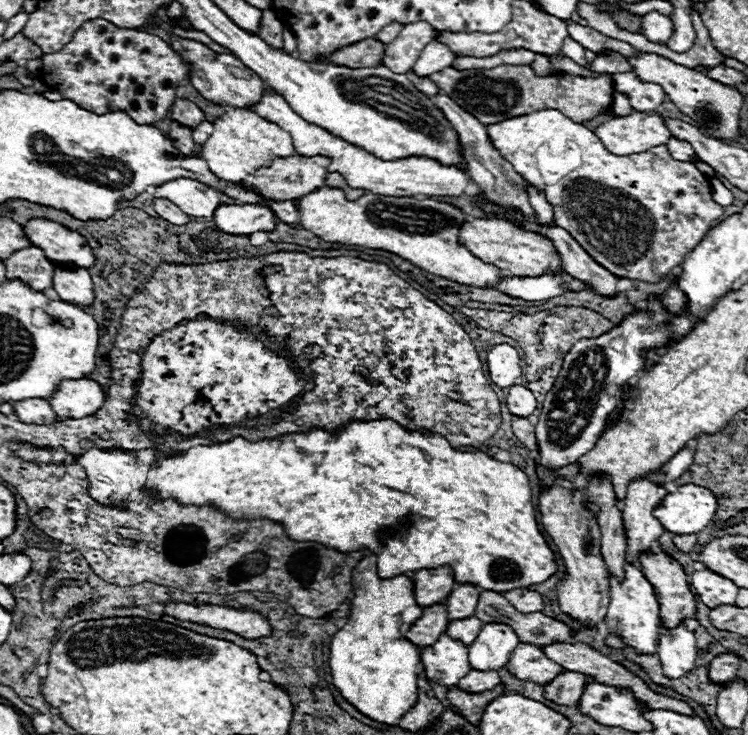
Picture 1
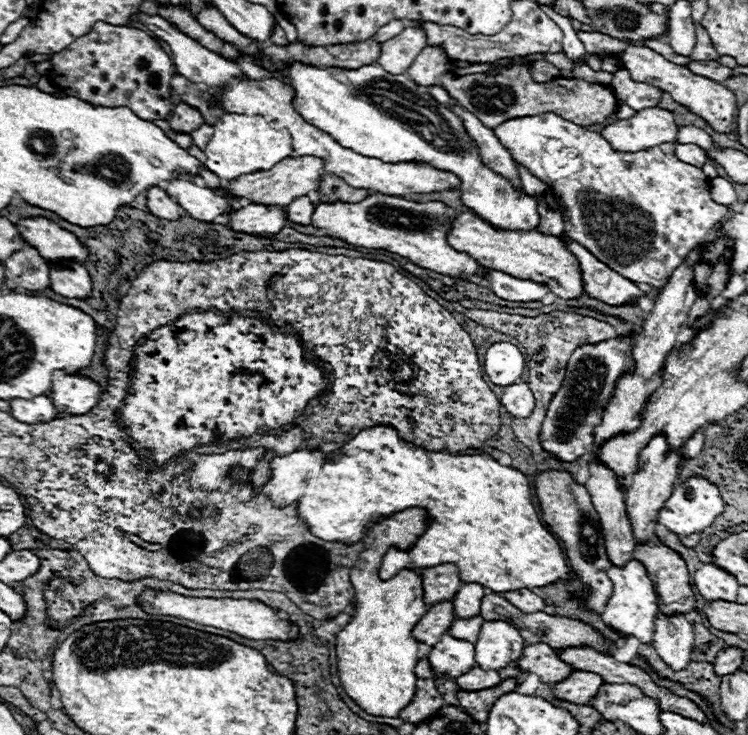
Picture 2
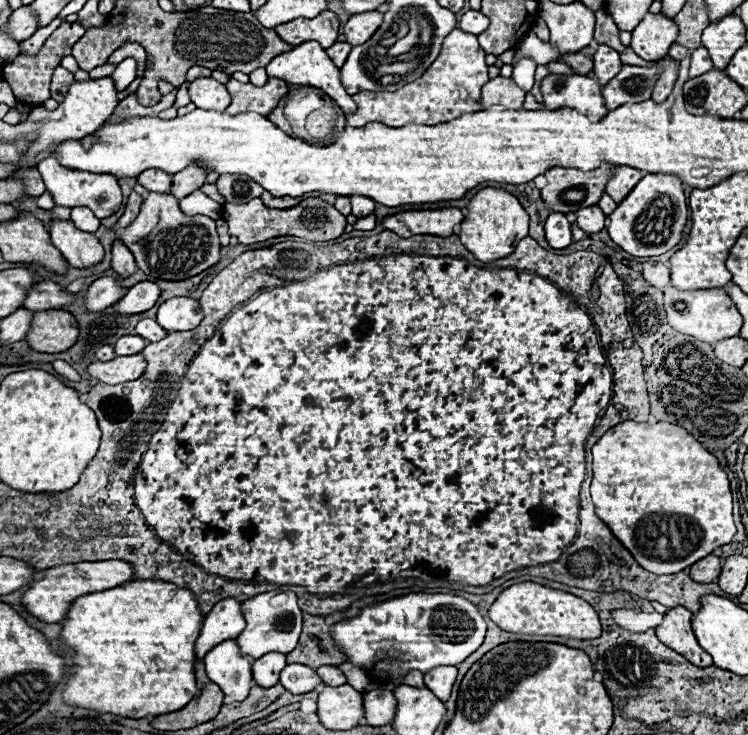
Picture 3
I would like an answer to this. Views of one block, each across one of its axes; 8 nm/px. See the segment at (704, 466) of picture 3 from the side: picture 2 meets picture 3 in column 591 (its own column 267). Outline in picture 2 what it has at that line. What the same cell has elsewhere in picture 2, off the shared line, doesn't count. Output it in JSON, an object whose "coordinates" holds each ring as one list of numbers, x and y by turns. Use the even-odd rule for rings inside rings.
{"coordinates":[[372,428,346,444,338,456,334,456,326,466,320,464,318,454,300,450,284,458,274,458,274,478,264,488,272,494,274,502,294,500,294,490,310,492,310,506,300,506,300,516,310,524,310,530,324,540,344,540,348,544,358,542,366,534,366,526,376,522,380,516,392,512,424,506,432,516,428,532,416,542,410,554,390,550,382,562,380,576,392,578,402,568,430,568,436,564,454,562,460,568,464,582,476,582,492,592,510,592,518,588,542,588,556,580,572,580,566,554,556,540,556,536,544,528,538,518,538,512,532,506,530,486,522,472,498,464,488,454,474,456,452,456,440,452,422,452,412,444,402,444,392,428]]}

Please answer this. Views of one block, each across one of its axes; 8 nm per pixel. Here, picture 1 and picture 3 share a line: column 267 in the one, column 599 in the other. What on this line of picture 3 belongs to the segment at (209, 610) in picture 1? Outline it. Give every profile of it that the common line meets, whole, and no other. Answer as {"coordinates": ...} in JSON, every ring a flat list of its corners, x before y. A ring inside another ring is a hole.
{"coordinates":[[522,582,506,588,490,606,488,616,498,628,516,634,546,634,576,640,592,640,602,634,600,618,586,600,562,590,540,586,536,582]]}

